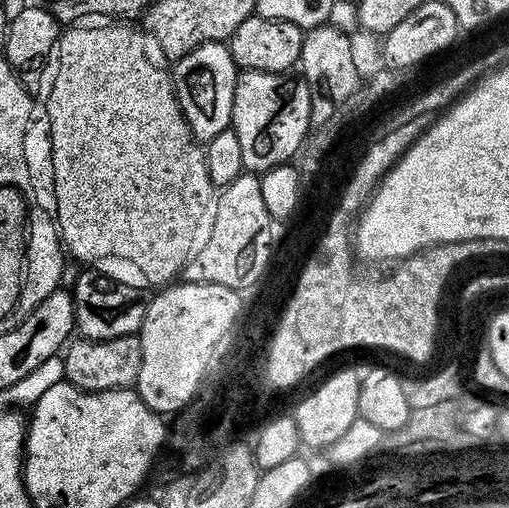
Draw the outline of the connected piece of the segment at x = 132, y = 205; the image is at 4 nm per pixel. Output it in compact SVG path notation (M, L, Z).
M99 22L96 28L87 28L91 26L71 26L66 29L60 35L57 41L57 56L59 52L59 65L55 68L55 81L51 84L51 93L47 96L47 124L51 127L51 136L49 135L49 143L51 146L51 155L49 157L49 163L51 163L51 180L55 183L55 204L53 203L53 215L57 221L57 227L62 243L65 245L66 251L71 252L79 260L84 260L84 265L91 266L94 260L103 260L106 256L120 256L123 260L132 260L133 263L139 267L139 272L148 280L151 284L159 284L155 286L163 286L168 282L174 281L176 277L183 271L184 264L187 263L189 257L192 255L193 249L196 247L197 240L195 241L195 235L199 232L199 227L203 224L203 215L208 211L212 211L213 205L217 199L217 186L209 178L209 170L205 164L205 148L200 141L195 139L194 134L191 132L189 122L183 117L183 111L179 105L179 99L175 97L175 85L173 83L173 76L170 71L167 72L163 68L158 68L153 61L147 57L147 44L144 33L140 31L138 27L130 28L132 25L127 22Z

